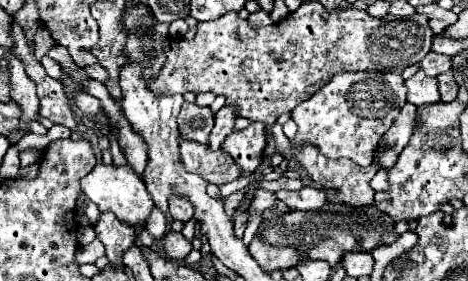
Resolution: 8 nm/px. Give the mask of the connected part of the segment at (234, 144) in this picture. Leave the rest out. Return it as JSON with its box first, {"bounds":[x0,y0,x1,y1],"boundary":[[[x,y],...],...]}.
{"bounds":[221,123,265,171],"boundary":[[[251,123],[249,127],[241,131],[233,131],[227,135],[227,139],[221,145],[233,161],[243,169],[243,171],[255,171],[259,165],[259,159],[263,155],[265,147],[265,125],[261,123]]]}

